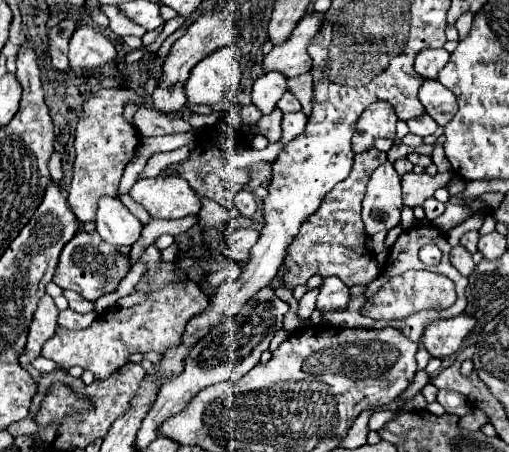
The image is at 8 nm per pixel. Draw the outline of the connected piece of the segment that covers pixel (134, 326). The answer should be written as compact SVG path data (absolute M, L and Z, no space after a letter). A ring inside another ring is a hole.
M149 245L139 261L147 263L147 273L135 286L135 291L149 293L147 301L129 309L109 309L101 313L91 327L81 331L59 327L55 335L43 345L41 355L53 359L63 369L81 365L83 369L93 371L95 379L107 379L115 369L123 367L133 353L165 353L167 349L177 347L181 343L183 327L191 317L207 309L209 297L199 289L197 283L179 277L179 267L175 263L163 263L161 251L155 245ZM179 281L185 285L179 285Z

